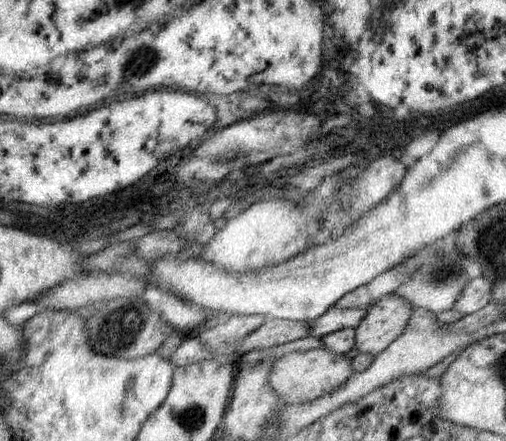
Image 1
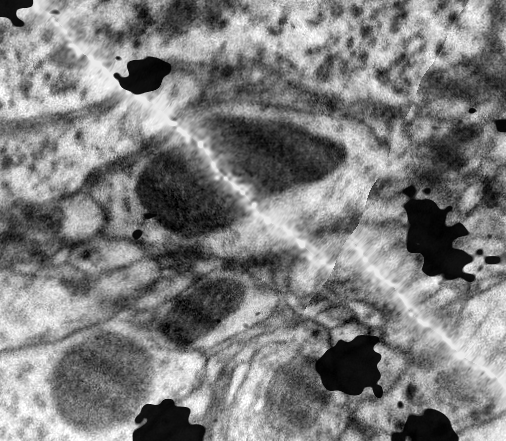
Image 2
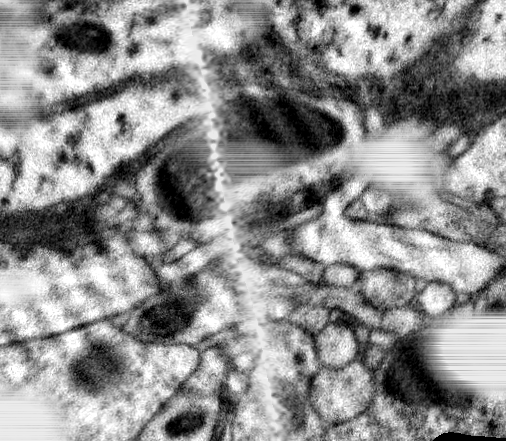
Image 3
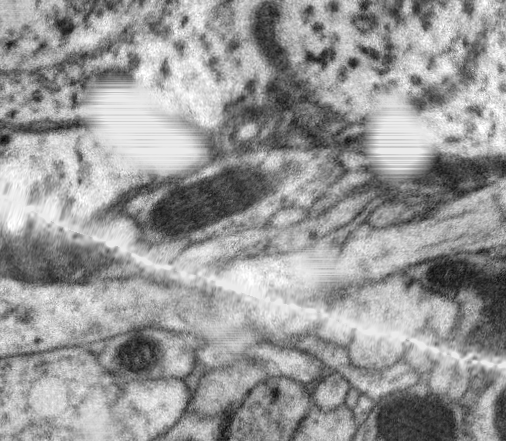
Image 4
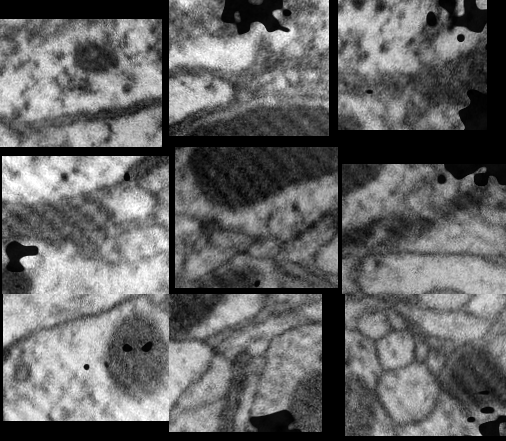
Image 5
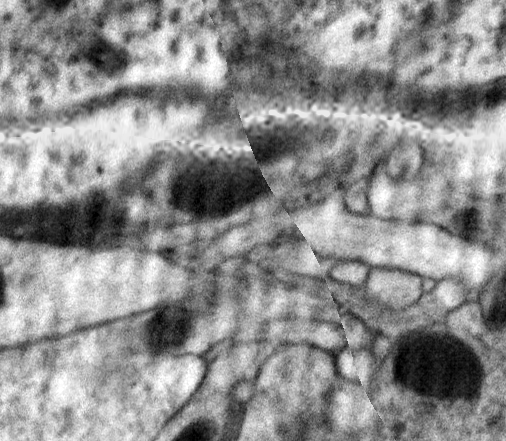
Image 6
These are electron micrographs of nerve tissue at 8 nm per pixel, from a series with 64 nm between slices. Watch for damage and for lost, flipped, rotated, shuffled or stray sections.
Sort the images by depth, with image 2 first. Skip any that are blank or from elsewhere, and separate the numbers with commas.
2, 5, 3, 6, 4, 1

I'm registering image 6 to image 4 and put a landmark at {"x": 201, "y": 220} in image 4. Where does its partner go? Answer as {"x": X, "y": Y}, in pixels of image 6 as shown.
{"x": 235, "y": 195}

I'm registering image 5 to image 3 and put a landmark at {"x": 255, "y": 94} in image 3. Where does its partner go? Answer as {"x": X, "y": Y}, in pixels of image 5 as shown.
{"x": 273, "y": 106}

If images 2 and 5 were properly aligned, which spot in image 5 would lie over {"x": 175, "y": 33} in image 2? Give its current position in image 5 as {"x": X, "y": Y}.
{"x": 191, "y": 39}

